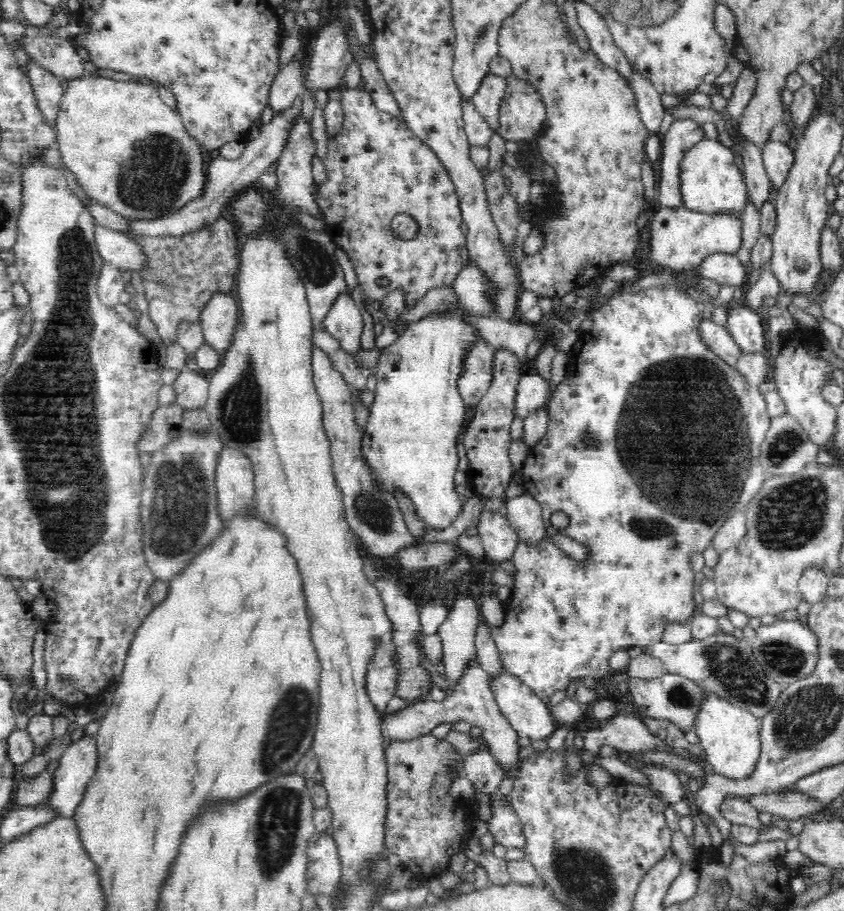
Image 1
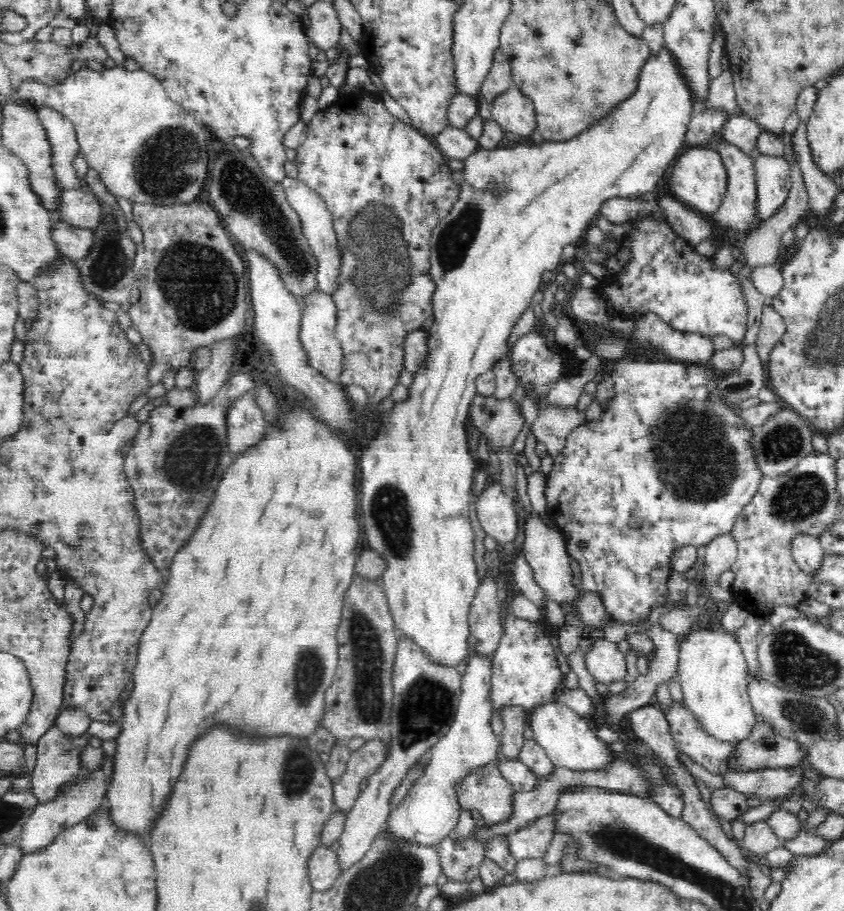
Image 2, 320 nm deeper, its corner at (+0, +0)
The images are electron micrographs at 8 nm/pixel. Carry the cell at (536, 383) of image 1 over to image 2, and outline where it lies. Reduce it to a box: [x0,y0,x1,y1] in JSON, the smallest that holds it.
[470,394,524,452]

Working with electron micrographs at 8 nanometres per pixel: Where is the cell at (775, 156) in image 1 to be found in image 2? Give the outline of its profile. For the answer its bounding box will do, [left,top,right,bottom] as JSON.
[754,154,790,222]

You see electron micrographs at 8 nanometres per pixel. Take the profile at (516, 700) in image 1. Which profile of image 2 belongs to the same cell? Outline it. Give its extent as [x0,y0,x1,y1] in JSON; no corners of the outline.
[527,703,614,770]

